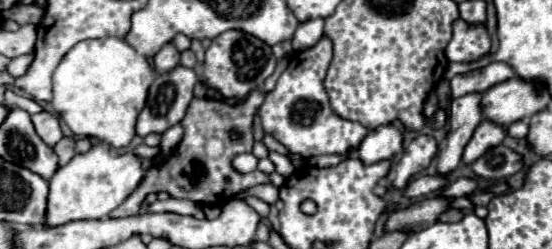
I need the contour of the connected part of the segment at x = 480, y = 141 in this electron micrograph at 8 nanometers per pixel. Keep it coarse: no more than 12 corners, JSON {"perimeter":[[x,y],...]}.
{"perimeter":[[481,121],[465,147],[471,165],[487,149],[501,145],[507,127]]}

